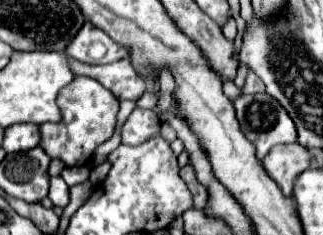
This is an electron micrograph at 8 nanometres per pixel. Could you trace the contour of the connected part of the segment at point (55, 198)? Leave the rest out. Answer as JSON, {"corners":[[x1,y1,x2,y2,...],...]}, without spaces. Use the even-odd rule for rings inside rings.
{"corners":[[61,176,51,178,51,186,49,186,49,198,55,206,65,208,69,202,69,186,65,184,65,180]]}

